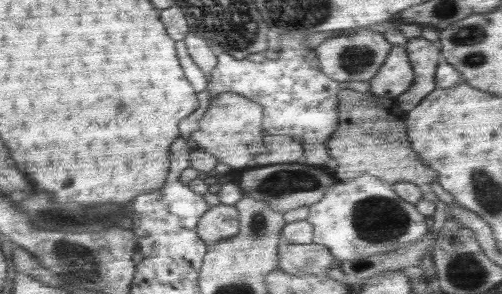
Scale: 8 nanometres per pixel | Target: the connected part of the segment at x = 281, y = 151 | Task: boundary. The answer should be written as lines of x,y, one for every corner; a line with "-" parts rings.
287,136
267,137
267,153
253,157
252,167
277,165
277,163
298,162
303,156
304,147
299,141
289,139

